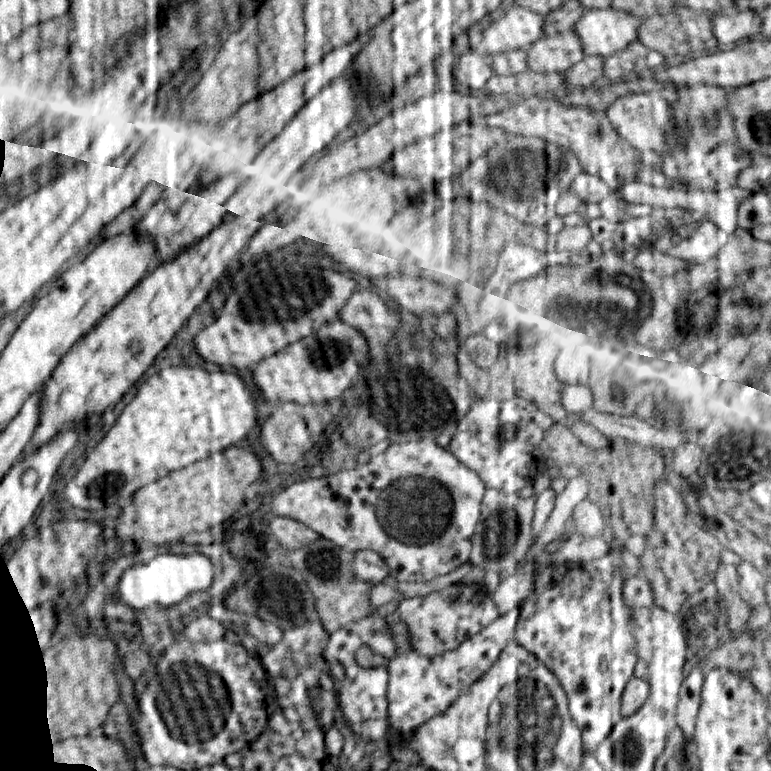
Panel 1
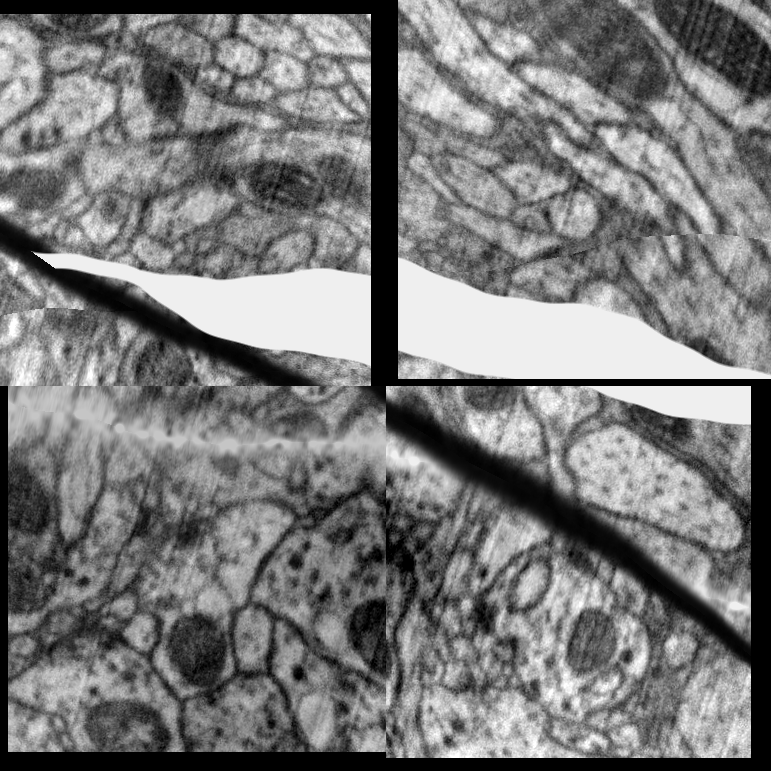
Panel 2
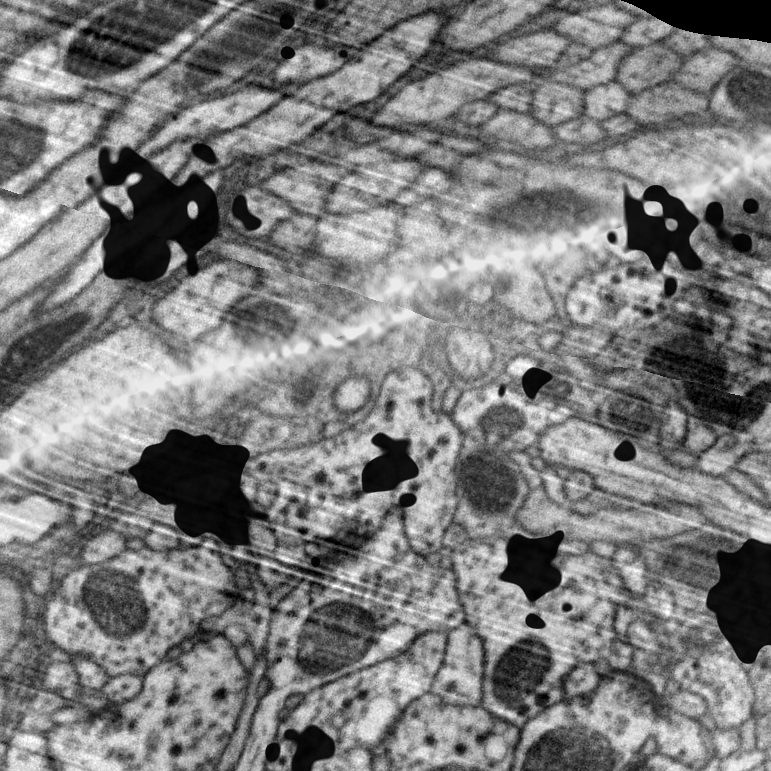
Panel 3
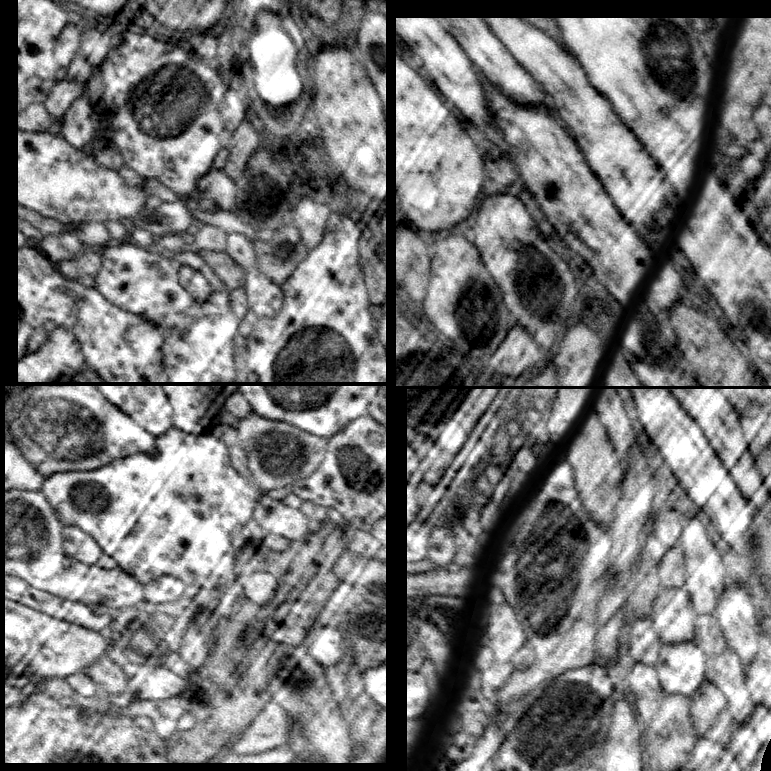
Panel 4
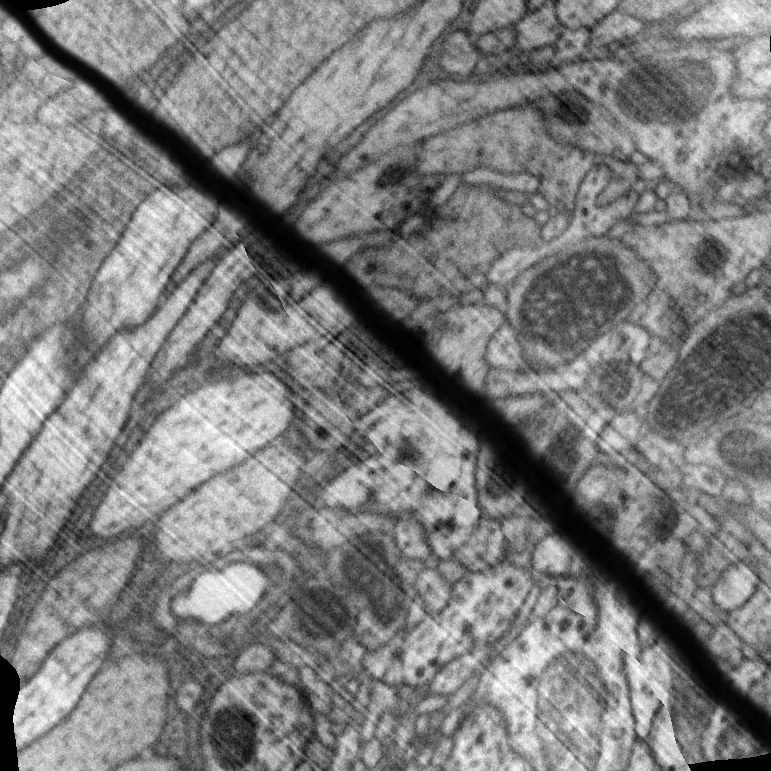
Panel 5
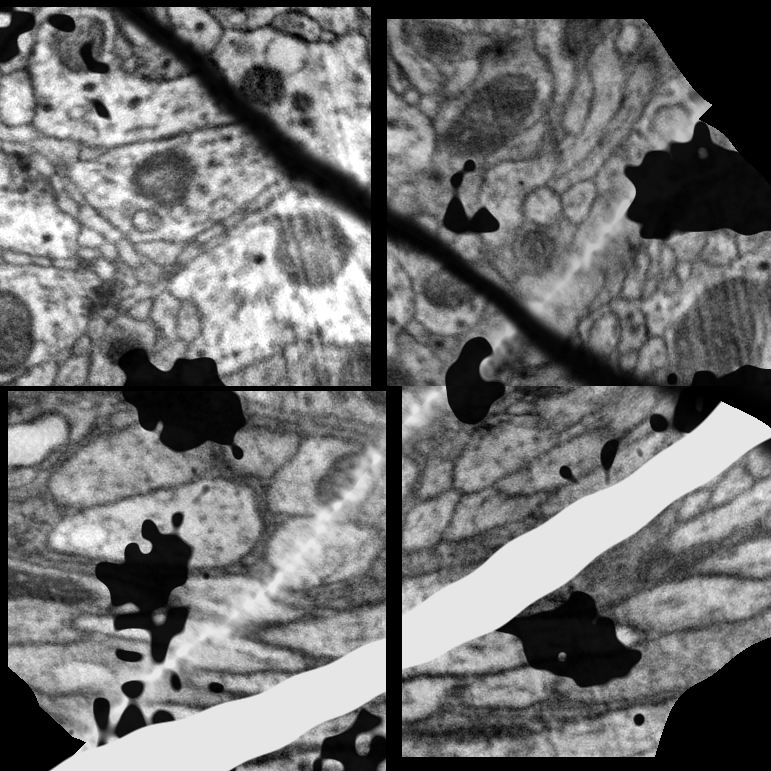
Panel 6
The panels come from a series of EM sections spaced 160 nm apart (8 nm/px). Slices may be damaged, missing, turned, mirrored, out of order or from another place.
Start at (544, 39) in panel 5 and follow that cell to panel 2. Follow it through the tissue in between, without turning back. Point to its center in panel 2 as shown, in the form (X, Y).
(287, 74)

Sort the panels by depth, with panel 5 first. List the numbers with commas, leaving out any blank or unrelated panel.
5, 1, 4, 6, 3, 2

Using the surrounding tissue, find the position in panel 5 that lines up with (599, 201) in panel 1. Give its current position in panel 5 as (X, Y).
(582, 177)

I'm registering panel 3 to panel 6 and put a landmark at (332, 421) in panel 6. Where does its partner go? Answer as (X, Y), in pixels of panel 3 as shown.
(313, 368)

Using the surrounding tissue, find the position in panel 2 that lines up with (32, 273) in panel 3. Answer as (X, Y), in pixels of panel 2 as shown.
(770, 319)

